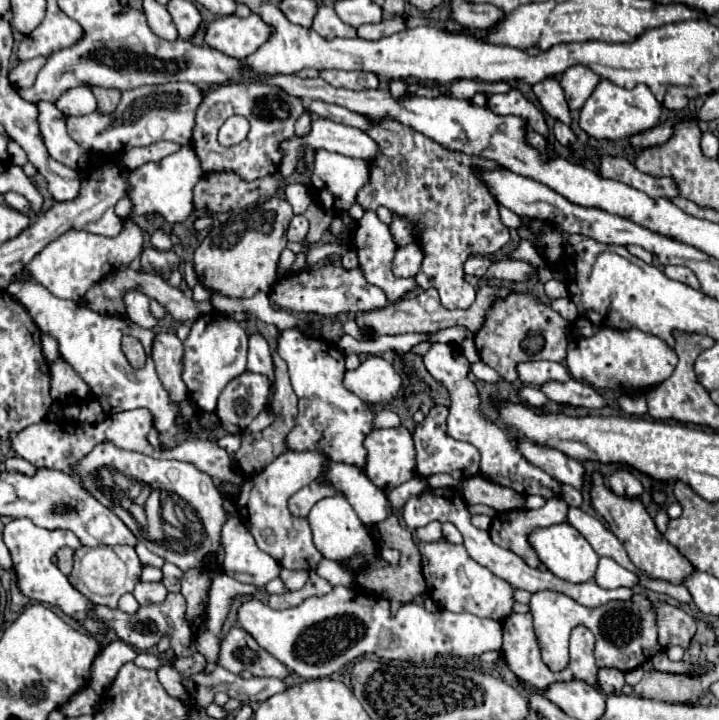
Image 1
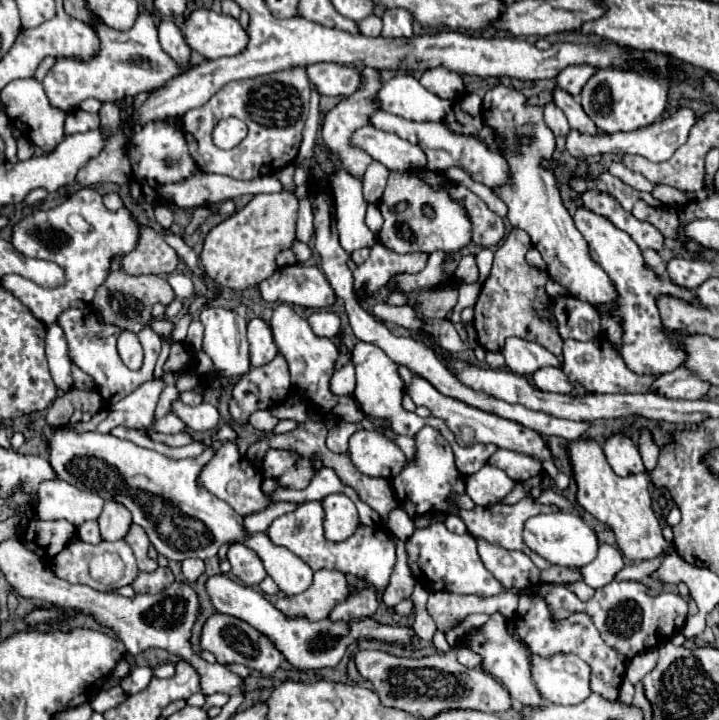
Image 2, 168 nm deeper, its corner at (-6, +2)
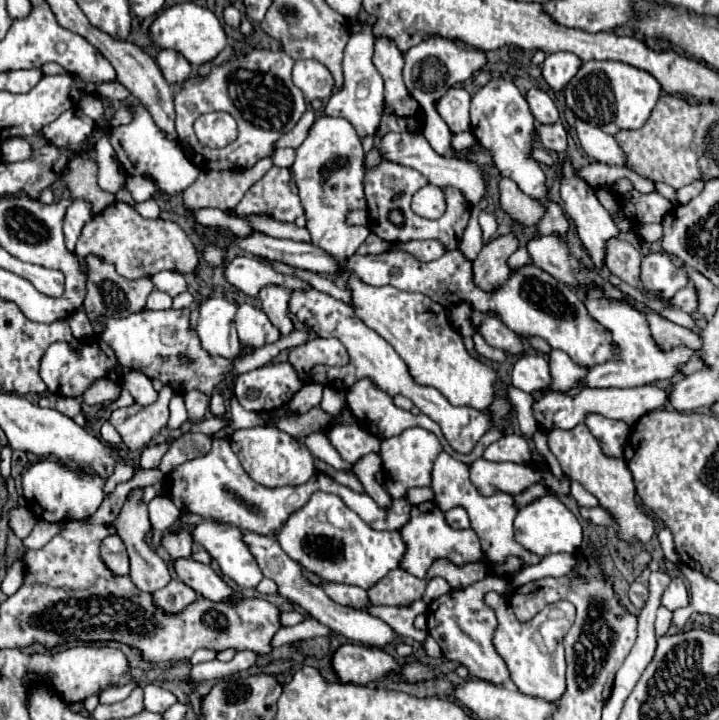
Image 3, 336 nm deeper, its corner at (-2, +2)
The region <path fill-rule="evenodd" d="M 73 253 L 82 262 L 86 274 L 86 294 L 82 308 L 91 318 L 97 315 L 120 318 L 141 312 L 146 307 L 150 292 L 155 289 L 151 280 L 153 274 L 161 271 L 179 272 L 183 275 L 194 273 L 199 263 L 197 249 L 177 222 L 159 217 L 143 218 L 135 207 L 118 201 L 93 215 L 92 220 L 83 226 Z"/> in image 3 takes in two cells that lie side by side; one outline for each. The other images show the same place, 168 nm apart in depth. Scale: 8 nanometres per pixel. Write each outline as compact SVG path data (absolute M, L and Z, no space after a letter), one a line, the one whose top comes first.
M118 201L93 215L83 226L73 253L81 262L88 255L100 256L111 262L120 276L129 280L152 277L161 271L183 275L194 273L199 263L197 249L177 222L159 217L143 218L135 207Z
M96 255L85 256L82 265L87 279L86 294L82 308L85 309L89 317L95 318L97 315L103 315L120 318L145 309L148 296L155 289L151 277L129 280L129 278L120 276L111 262Z

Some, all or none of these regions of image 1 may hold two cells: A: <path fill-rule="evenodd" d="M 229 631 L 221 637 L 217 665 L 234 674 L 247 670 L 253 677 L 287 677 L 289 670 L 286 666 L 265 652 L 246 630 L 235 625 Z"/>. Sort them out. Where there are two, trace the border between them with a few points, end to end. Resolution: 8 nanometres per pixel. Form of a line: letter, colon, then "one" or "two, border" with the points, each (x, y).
A: one

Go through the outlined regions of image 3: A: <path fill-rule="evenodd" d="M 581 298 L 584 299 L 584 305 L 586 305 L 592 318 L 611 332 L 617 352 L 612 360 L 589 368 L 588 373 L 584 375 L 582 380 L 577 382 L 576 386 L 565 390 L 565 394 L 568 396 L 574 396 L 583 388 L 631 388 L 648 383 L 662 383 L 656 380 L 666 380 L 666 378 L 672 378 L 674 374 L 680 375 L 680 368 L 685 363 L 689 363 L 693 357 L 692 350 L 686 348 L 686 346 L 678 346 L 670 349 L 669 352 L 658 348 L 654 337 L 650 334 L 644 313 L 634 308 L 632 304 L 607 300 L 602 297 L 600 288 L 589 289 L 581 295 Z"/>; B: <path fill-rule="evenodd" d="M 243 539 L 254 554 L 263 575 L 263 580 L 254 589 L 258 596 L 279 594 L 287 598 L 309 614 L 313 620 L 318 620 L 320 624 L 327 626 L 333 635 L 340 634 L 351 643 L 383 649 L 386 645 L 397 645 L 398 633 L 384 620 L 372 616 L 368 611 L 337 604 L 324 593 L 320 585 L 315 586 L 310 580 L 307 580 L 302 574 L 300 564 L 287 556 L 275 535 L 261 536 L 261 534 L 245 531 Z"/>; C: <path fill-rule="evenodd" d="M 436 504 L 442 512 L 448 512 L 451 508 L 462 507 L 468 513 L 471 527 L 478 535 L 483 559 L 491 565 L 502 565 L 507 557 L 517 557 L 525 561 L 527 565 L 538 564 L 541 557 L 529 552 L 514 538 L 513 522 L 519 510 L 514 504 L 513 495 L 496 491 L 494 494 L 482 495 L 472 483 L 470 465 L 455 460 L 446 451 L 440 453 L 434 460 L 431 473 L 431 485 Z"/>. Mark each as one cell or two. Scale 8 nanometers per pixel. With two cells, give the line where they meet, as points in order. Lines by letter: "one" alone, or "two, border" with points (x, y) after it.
A: one
B: two, border (263, 577), (269, 577), (277, 586), (279, 593)
C: one

